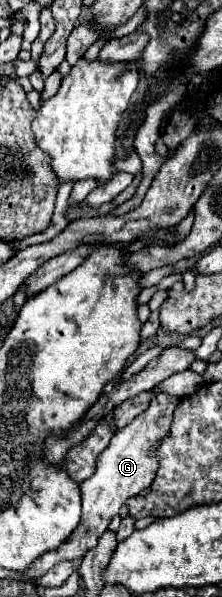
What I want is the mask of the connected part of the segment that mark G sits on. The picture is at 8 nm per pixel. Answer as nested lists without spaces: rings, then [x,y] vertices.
[[[155,392],[147,410],[143,414],[139,414],[133,424],[129,424],[129,426],[125,426],[125,428],[121,428],[113,434],[109,446],[97,458],[95,474],[81,484],[83,516],[81,516],[79,526],[69,536],[69,542],[65,542],[59,550],[43,554],[23,574],[27,574],[29,578],[39,578],[47,570],[51,570],[57,562],[83,558],[87,550],[97,546],[101,534],[107,530],[109,522],[117,516],[117,512],[125,504],[125,500],[151,486],[155,472],[157,472],[157,466],[159,466],[157,446],[161,444],[161,438],[169,436],[169,428],[171,428],[171,422],[173,422],[173,410],[177,408],[177,404],[179,404],[177,396],[167,394],[167,392]]]

